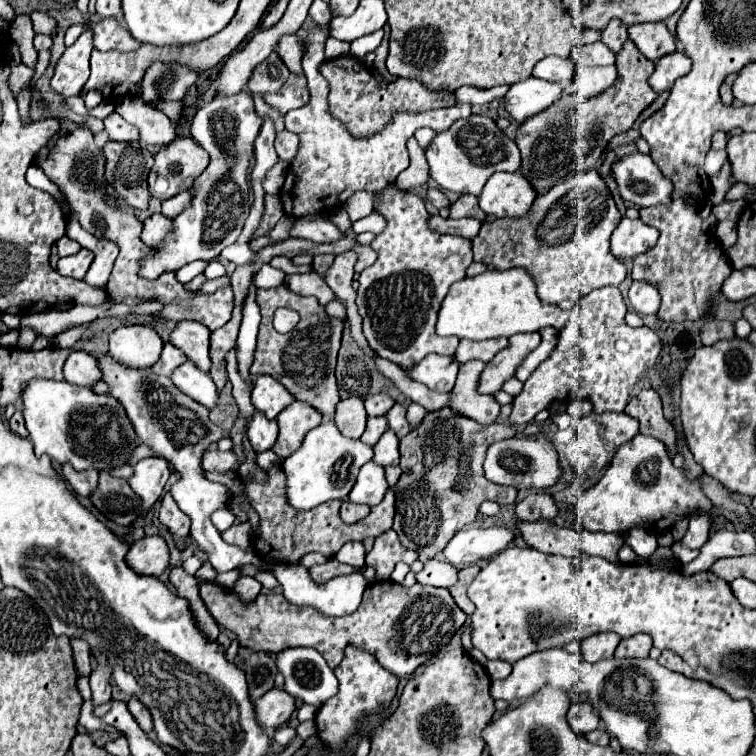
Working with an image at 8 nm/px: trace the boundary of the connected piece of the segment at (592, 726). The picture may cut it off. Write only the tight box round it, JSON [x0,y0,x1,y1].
[567,702,601,734]

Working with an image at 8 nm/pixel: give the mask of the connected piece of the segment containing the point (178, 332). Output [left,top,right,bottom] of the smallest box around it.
[171,322,211,372]

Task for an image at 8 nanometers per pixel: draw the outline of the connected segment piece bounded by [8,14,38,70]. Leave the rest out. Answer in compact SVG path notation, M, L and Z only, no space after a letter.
M18 15L13 24L9 27L9 36L11 41L15 42L19 46L21 52L22 63L35 70L37 66L38 53L33 45L33 38L35 32L33 30L32 22L29 15Z

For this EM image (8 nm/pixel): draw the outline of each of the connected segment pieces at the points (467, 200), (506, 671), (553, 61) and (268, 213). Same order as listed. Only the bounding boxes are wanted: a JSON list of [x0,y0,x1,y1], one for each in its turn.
[[451,196,485,220],[485,660,511,680],[533,56,575,84],[255,194,285,236]]

